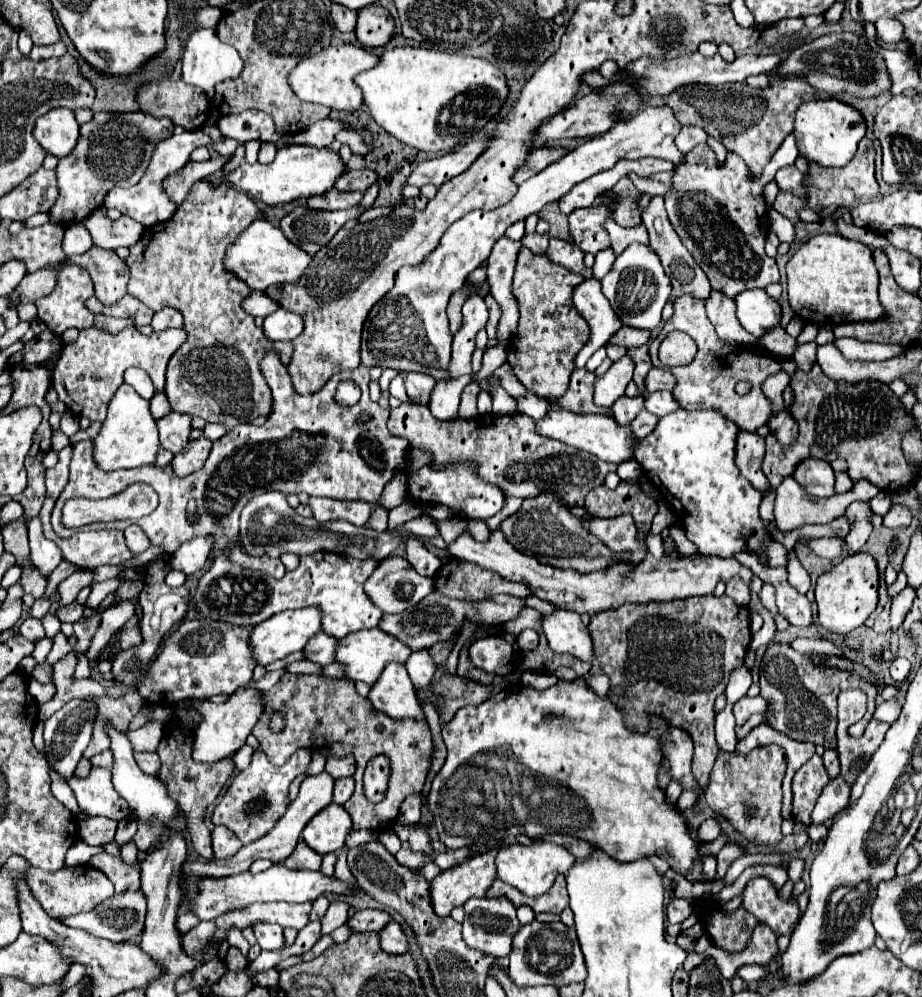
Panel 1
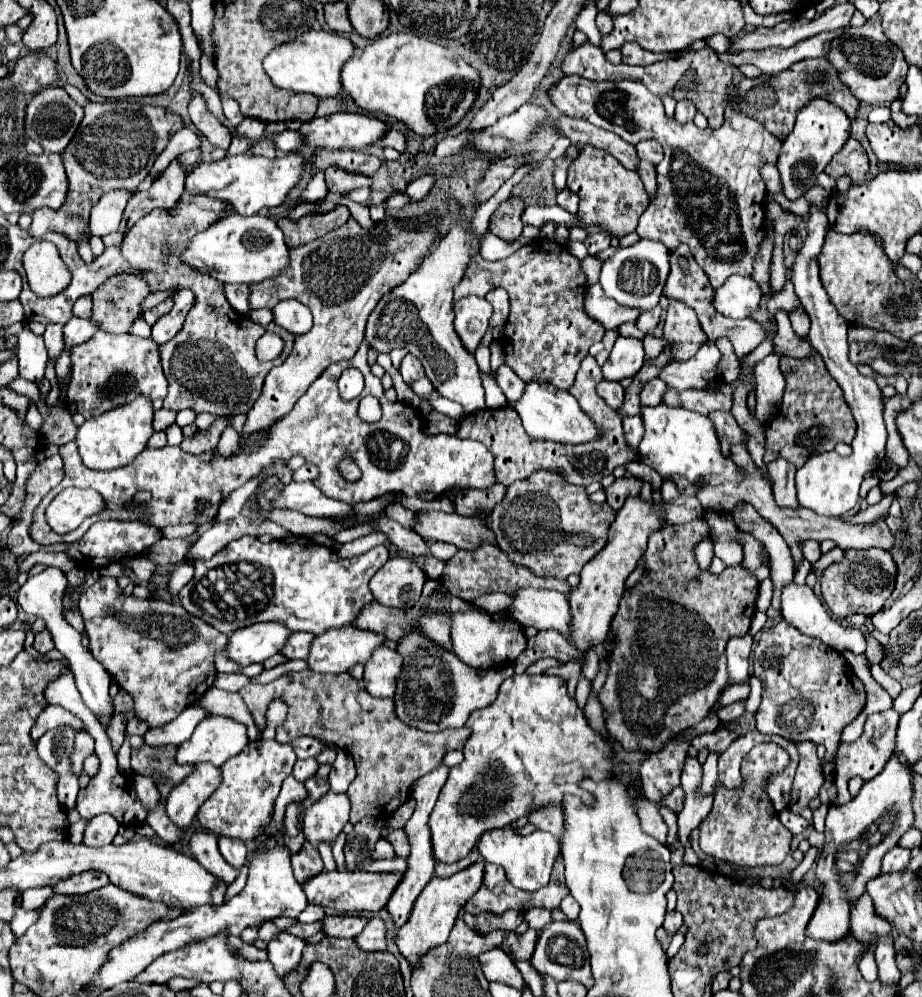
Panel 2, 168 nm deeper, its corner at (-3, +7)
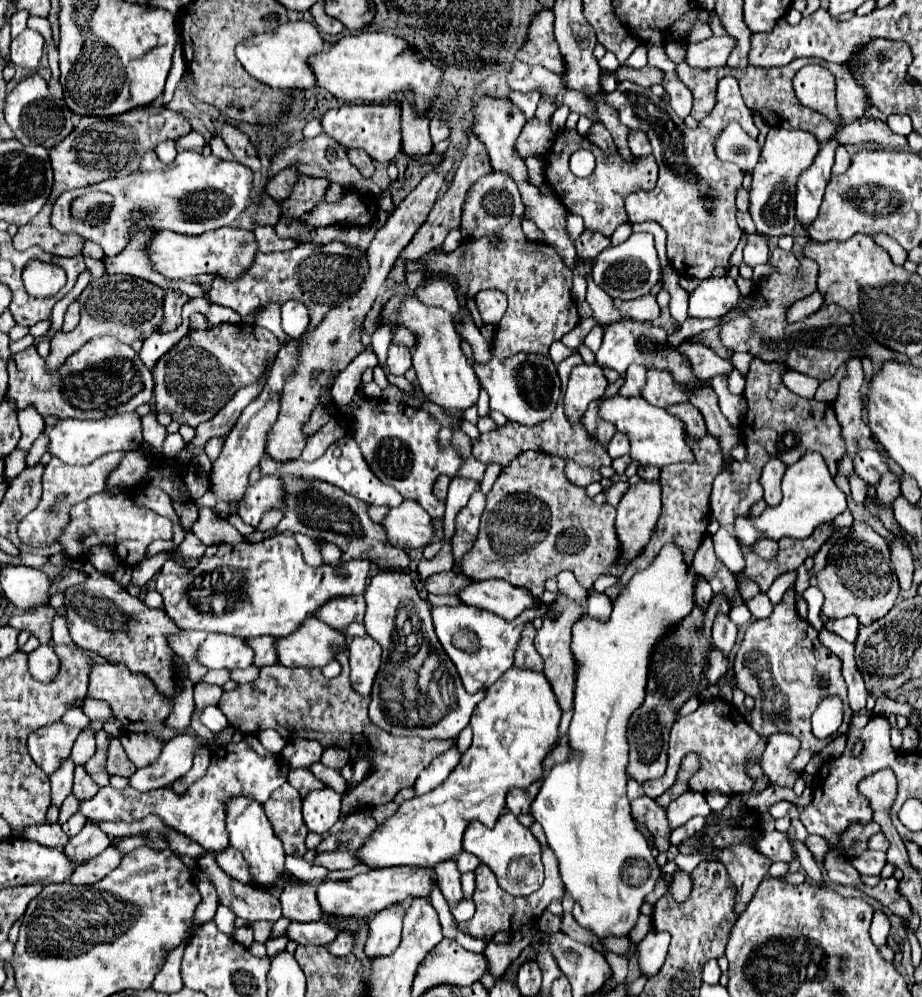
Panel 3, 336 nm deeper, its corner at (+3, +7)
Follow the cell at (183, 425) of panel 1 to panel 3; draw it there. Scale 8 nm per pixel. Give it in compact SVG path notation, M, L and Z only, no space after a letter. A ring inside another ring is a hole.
M179 432L167 434L167 438L163 442L163 454L165 456L177 456L183 448L185 448L185 442L183 442L183 438L181 438Z

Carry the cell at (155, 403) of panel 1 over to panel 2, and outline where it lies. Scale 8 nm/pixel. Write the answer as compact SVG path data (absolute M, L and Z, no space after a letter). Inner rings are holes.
M157 410L155 412L155 420L153 420L153 430L159 432L159 430L165 430L167 426L171 426L175 422L175 412L173 410Z

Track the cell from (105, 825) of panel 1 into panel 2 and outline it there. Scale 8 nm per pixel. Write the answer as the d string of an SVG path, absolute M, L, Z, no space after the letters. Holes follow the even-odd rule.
M95 816L91 818L87 830L85 830L85 838L83 838L83 844L85 846L105 846L105 844L111 844L111 840L115 838L119 830L119 824L117 820L113 820L113 816Z

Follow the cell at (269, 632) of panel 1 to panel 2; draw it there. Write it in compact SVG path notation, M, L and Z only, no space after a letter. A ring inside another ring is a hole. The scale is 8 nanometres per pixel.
M251 624L229 636L225 654L229 660L241 666L249 666L255 662L261 664L281 650L281 644L285 644L285 636L289 634L291 632L281 628L281 624Z

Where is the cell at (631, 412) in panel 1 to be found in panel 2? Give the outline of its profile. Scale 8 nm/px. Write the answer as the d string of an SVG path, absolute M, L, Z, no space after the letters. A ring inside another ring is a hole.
M601 380L597 384L597 394L611 406L611 408L619 408L621 400L623 400L623 386L619 382L611 382L611 380Z

